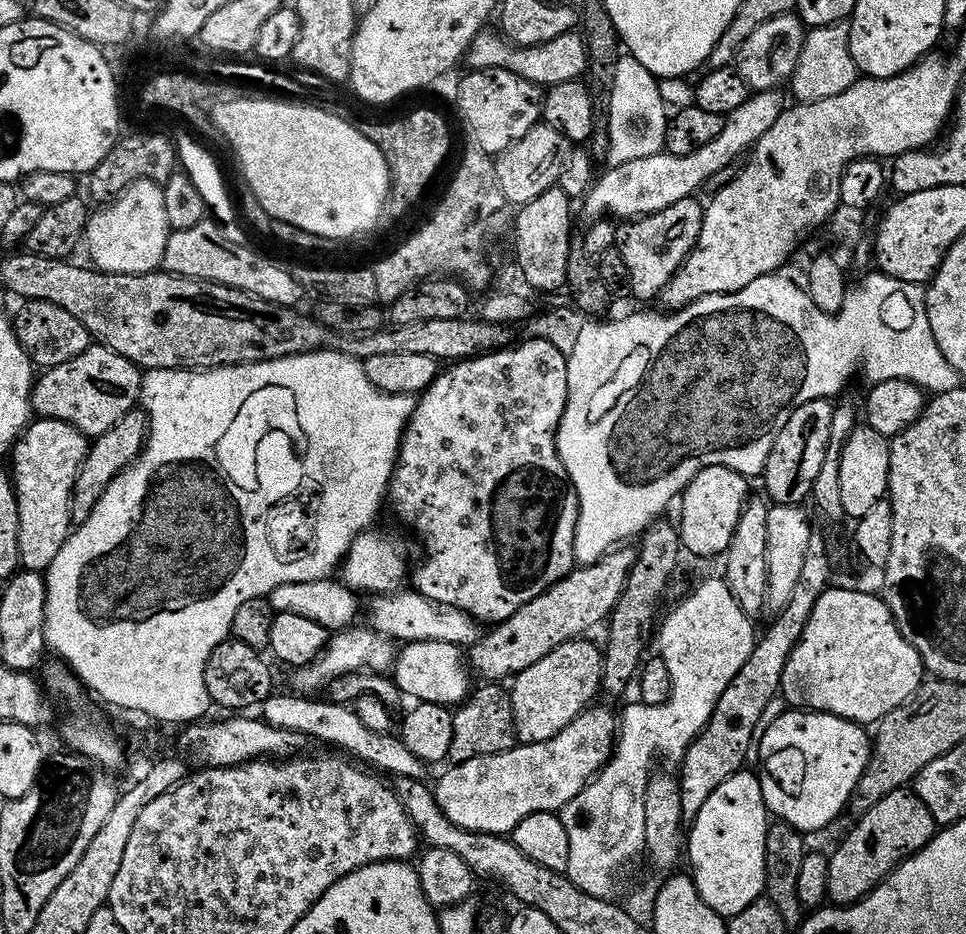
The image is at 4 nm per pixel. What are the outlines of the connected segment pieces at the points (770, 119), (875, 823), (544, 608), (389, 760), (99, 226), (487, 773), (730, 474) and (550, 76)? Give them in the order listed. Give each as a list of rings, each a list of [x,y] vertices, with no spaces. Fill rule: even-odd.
[[[774,88],[765,92],[752,92],[748,100],[738,106],[738,110],[729,112],[724,117],[718,138],[706,142],[706,146],[698,146],[698,150],[690,154],[670,154],[663,150],[650,154],[649,157],[605,167],[605,172],[601,176],[599,173],[583,197],[585,214],[588,218],[639,218],[658,210],[666,210],[666,206],[674,206],[674,202],[682,202],[682,198],[687,196],[695,197],[696,191],[699,193],[703,189],[710,174],[722,170],[722,166],[737,163],[758,142],[758,138],[762,138],[762,134],[766,134],[766,130],[778,122],[778,114],[782,114],[786,107],[782,93],[783,91]]]
[[[907,787],[895,788],[890,794],[878,798],[878,802],[874,802],[874,806],[870,806],[870,810],[866,810],[866,814],[855,817],[853,824],[856,825],[845,834],[844,841],[842,841],[833,852],[830,852],[828,856],[828,900],[836,906],[854,904],[856,901],[862,899],[867,892],[873,892],[905,858],[914,855],[918,850],[922,850],[926,847],[938,831],[936,819],[932,817],[930,810],[926,810],[926,802],[922,802],[922,798],[918,798],[915,791],[909,790]]]
[[[617,546],[598,558],[598,562],[573,567],[572,571],[538,594],[538,598],[530,598],[530,602],[514,610],[510,618],[489,627],[467,649],[467,667],[473,673],[476,671],[481,681],[500,682],[505,679],[503,676],[512,678],[516,673],[526,670],[526,666],[534,666],[534,662],[538,662],[538,658],[546,658],[554,646],[562,646],[562,642],[583,637],[595,624],[603,625],[626,586],[627,575],[634,566],[636,554],[635,547]]]
[[[292,690],[287,691],[277,691],[266,697],[263,704],[259,705],[258,712],[264,723],[275,728],[285,728],[291,732],[306,734],[313,741],[321,740],[324,744],[333,744],[336,747],[333,749],[347,754],[355,761],[374,769],[377,773],[389,772],[392,778],[409,776],[411,780],[425,779],[426,765],[424,761],[414,758],[414,754],[410,754],[410,750],[406,750],[399,735],[370,730],[370,726],[363,725],[358,719],[358,714],[354,714],[347,703],[327,698],[316,700],[320,698],[313,698],[308,694],[297,694]]]
[[[135,180],[130,187],[116,200],[97,207],[89,215],[88,224],[84,228],[83,243],[88,244],[88,256],[93,265],[102,272],[114,274],[142,274],[155,272],[163,265],[166,238],[170,231],[166,222],[166,205],[162,202],[163,187],[153,180]]]
[[[588,706],[558,734],[533,744],[515,743],[498,754],[452,764],[434,783],[440,809],[458,826],[495,836],[511,833],[522,818],[539,812],[559,813],[613,754],[618,720],[608,708]]]
[[[706,466],[694,474],[694,478],[684,487],[682,495],[679,497],[680,522],[678,529],[680,533],[680,543],[685,553],[693,552],[696,556],[716,556],[728,551],[730,538],[734,538],[734,526],[738,526],[738,518],[744,509],[744,501],[750,495],[748,489],[749,481],[740,472],[730,470],[726,466]]]
[[[482,30],[470,42],[466,53],[466,64],[469,69],[473,68],[505,68],[514,74],[518,74],[518,78],[526,78],[530,82],[541,86],[551,86],[558,82],[570,82],[571,80],[581,79],[588,71],[588,45],[585,37],[579,36],[579,31],[573,30],[562,34],[558,38],[554,38],[545,44],[535,44],[534,46],[516,46],[513,47],[509,41],[505,40],[499,31]]]

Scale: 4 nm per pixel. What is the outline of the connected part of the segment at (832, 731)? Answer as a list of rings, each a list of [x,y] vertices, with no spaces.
[[[787,711],[774,717],[769,724],[767,721],[759,733],[761,736],[758,775],[762,798],[769,813],[777,821],[784,821],[801,834],[809,834],[808,832],[816,832],[819,828],[826,827],[839,812],[843,813],[847,809],[848,799],[856,789],[858,778],[862,778],[868,758],[872,755],[872,746],[869,733],[864,733],[867,731],[853,720],[844,720],[829,712]]]

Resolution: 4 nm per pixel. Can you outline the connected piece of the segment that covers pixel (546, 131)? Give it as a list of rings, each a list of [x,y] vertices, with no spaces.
[[[543,122],[530,126],[530,130],[526,130],[526,134],[518,138],[518,142],[506,146],[506,150],[502,150],[495,157],[496,181],[505,201],[509,205],[519,206],[530,202],[530,198],[538,198],[542,190],[557,187],[569,151],[570,141],[562,134],[558,134],[554,126]]]

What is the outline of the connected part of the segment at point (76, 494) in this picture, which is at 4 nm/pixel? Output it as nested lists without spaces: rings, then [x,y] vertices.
[[[137,406],[126,410],[110,430],[106,430],[102,435],[95,437],[88,445],[88,453],[74,478],[74,490],[72,491],[72,501],[70,502],[70,514],[73,525],[86,522],[90,518],[90,510],[102,498],[106,486],[119,472],[130,467],[144,451],[144,442],[148,439],[148,416],[144,413],[143,407]]]

